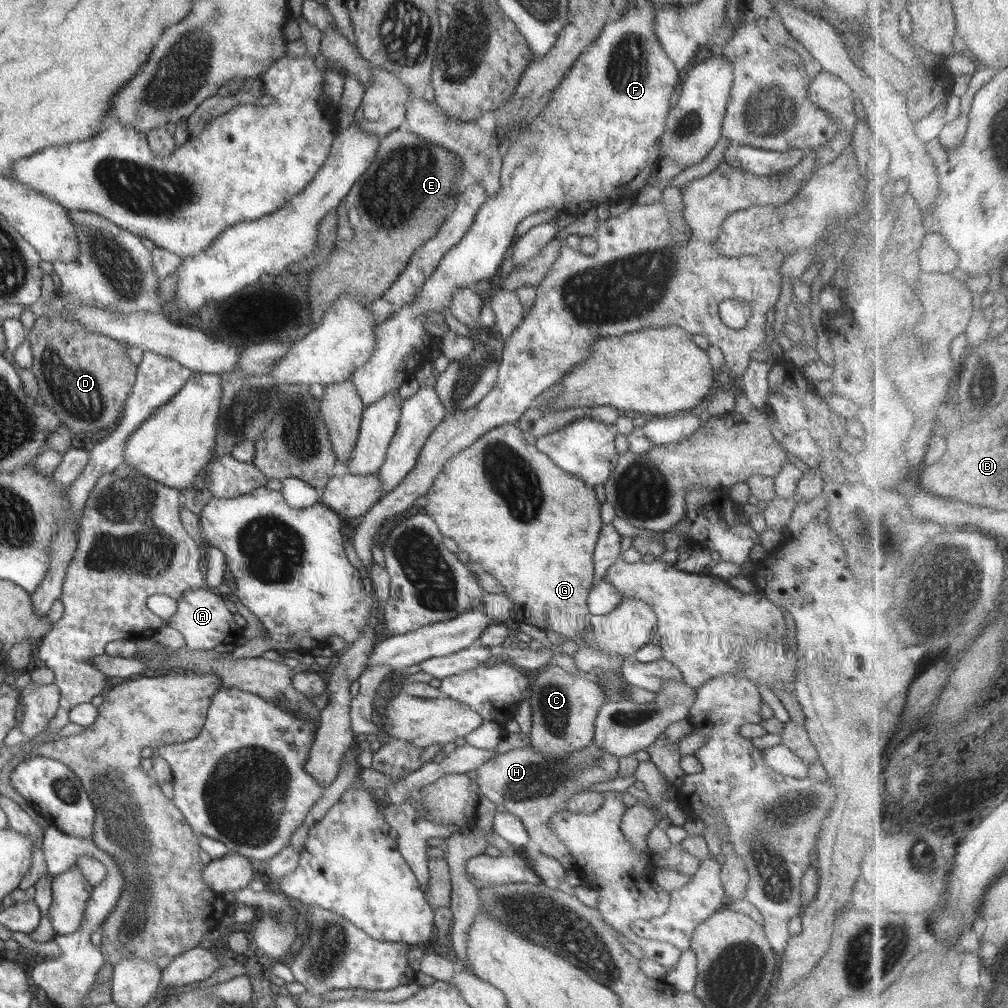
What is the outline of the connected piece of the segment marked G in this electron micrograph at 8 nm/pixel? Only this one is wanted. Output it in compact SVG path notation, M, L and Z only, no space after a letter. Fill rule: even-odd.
M513 423L504 424L499 428L489 430L476 440L472 446L465 448L456 456L449 458L442 469L442 473L434 479L430 491L425 496L428 499L428 504L425 506L426 512L437 522L443 536L449 536L454 539L460 551L468 552L470 561L480 564L482 568L486 569L488 574L491 574L503 584L502 593L514 600L514 606L518 606L516 610L512 609L511 620L516 620L516 614L520 612L520 614L524 614L522 616L524 623L535 626L545 632L549 630L558 632L558 634L566 637L565 643L569 640L576 642L579 649L572 657L575 660L578 670L583 673L598 673L600 675L604 673L621 673L621 664L623 658L626 656L603 652L603 650L593 648L591 644L587 644L583 640L583 634L588 630L592 631L592 625L586 619L586 615L590 613L587 605L587 596L592 588L592 580L594 580L593 552L603 525L602 518L600 517L601 503L596 497L597 494L594 488L587 486L580 478L570 476L568 472L563 472L559 466L554 464L552 459L549 459L548 456L540 452L534 445L527 443L524 440L524 435L522 435L522 430L518 429L516 424Z

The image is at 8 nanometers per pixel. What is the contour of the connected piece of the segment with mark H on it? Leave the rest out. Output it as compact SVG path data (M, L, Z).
M591 744L566 758L544 758L531 746L517 748L479 766L475 782L481 796L486 796L495 805L502 804L505 810L516 816L528 832L529 839L538 844L544 855L558 860L567 870L574 869L574 860L567 847L550 829L550 820L557 812L566 811L565 802L573 795L596 782L617 778L618 758Z

